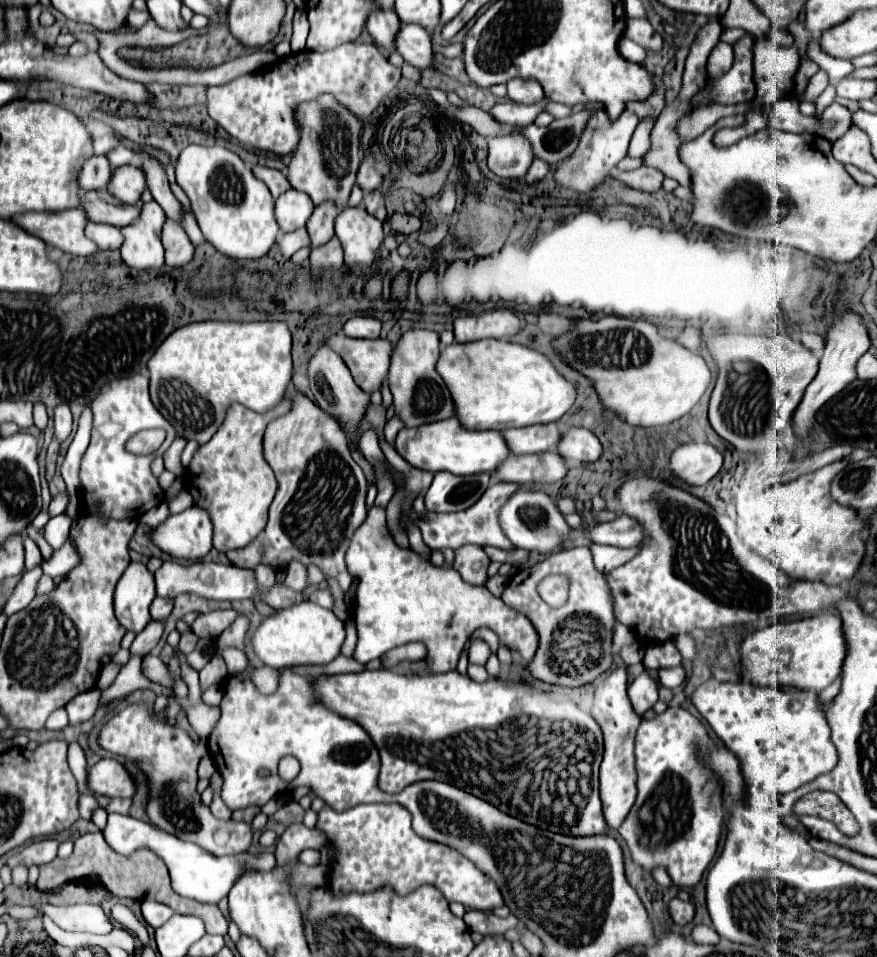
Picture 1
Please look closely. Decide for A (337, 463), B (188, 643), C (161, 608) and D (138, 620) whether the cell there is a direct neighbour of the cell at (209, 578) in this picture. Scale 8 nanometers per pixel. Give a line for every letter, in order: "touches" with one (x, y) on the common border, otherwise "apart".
A: touches (239, 566)
B: apart
C: touches (165, 597)
D: touches (154, 583)

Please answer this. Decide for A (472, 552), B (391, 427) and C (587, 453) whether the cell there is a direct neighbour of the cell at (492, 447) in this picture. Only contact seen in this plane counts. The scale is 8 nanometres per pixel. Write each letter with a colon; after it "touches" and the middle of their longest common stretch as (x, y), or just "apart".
A: apart
B: touches (397, 434)
C: apart

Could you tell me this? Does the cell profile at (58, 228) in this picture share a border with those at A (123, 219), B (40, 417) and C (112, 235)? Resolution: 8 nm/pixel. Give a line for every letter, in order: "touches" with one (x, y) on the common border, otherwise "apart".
A: touches (84, 213)
B: apart
C: touches (89, 238)

